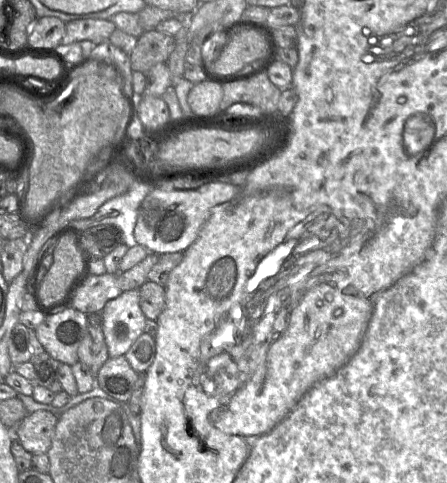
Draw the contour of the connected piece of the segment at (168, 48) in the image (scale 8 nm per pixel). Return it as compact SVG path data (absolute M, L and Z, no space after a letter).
M145 31L137 38L135 48L130 54L133 71L146 73L157 63L166 63L175 48L175 38L158 31Z

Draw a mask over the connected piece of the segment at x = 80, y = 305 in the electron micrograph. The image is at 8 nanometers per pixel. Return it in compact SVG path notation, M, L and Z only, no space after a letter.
M107 272L90 274L75 292L70 306L86 314L101 313L105 304L122 292L117 275Z

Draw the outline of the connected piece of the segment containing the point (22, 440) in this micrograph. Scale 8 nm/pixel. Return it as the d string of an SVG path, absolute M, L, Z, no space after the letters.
M46 410L28 413L19 423L15 432L14 441L18 441L22 447L31 454L45 454L49 450L55 432L58 416Z

